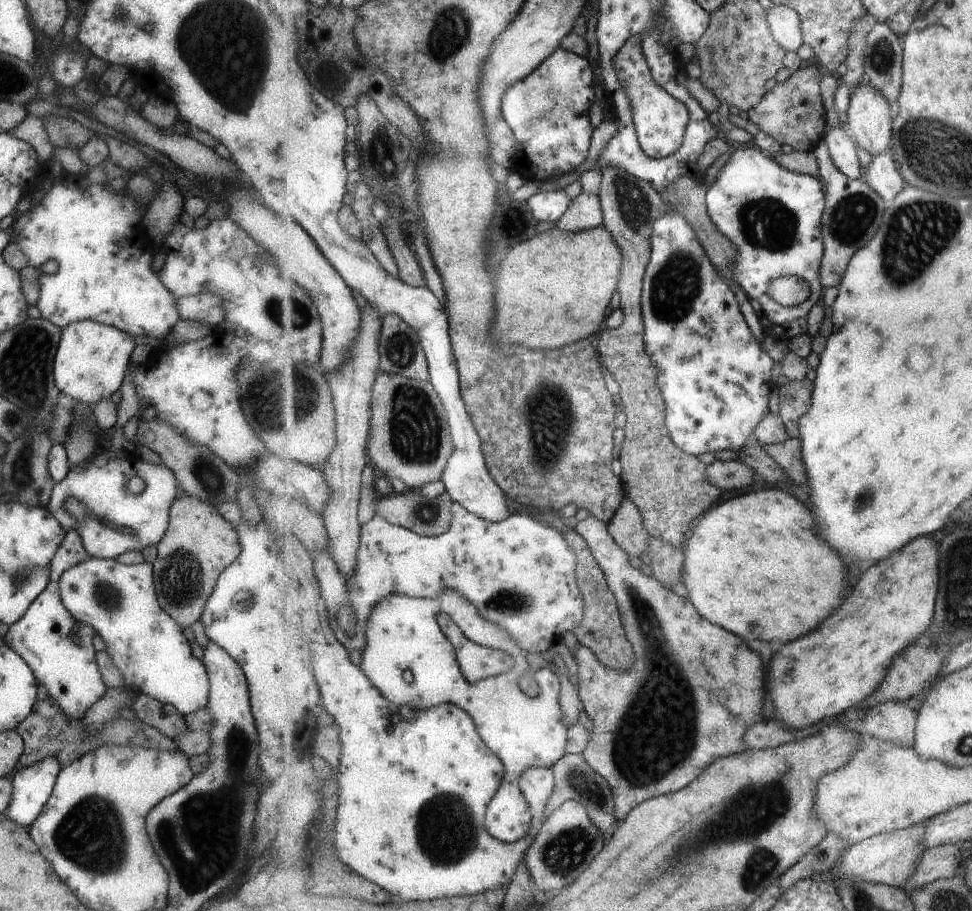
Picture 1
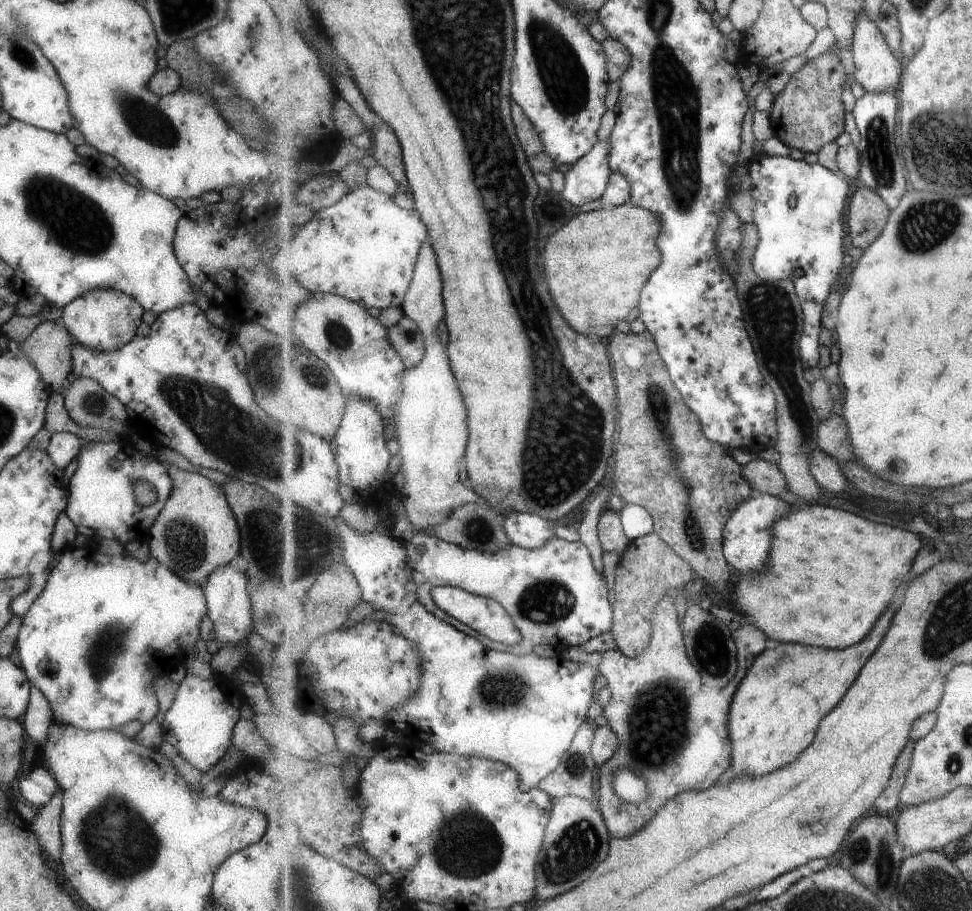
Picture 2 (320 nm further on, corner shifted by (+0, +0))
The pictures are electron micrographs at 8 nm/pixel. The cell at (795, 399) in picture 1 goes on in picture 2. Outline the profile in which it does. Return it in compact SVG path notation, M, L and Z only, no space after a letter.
M834 415L827 422L820 422L817 432L817 442L820 450L835 458L838 462L854 462L857 456L853 454L853 444L849 440L847 422L842 416Z

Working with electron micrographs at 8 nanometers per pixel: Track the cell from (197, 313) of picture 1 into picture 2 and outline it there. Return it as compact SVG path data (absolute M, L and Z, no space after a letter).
M363 184L357 186L359 188L346 193L334 206L321 209L315 218L301 225L294 243L281 245L285 248L275 252L275 258L269 260L269 268L273 274L277 274L277 278L297 278L299 284L309 291L343 296L361 304L368 311L385 310L393 306L401 308L408 297L421 248L430 242L429 232L415 208L405 210L383 192Z

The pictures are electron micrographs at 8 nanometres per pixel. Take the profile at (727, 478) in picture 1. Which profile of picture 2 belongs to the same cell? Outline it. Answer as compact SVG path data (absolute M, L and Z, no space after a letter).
M758 458L742 467L744 478L752 490L773 496L779 496L788 490L787 478L777 464Z

